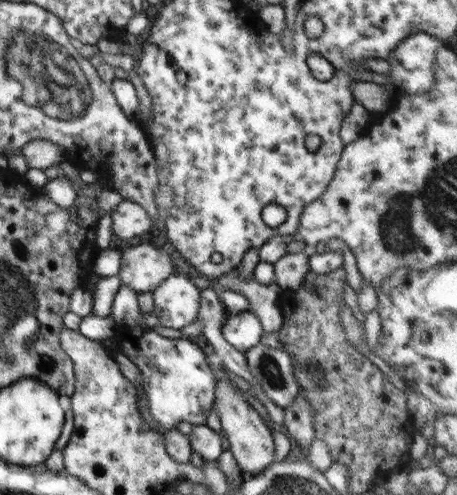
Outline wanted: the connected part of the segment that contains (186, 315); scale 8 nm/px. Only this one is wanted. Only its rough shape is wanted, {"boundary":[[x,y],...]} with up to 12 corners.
{"boundary":[[172,274],[153,290],[160,326],[196,321],[200,292]]}

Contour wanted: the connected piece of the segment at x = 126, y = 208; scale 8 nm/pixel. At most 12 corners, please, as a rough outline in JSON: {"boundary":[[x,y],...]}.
{"boundary":[[124,200],[112,209],[112,232],[125,241],[153,236],[142,205]]}

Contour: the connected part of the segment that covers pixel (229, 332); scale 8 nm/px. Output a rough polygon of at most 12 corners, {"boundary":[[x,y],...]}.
{"boundary":[[249,310],[228,314],[222,336],[246,353],[261,342],[260,319]]}

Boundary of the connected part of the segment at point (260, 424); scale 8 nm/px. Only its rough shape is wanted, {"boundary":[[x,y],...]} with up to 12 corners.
{"boundary":[[221,369],[214,408],[246,477],[275,462],[263,418]]}

